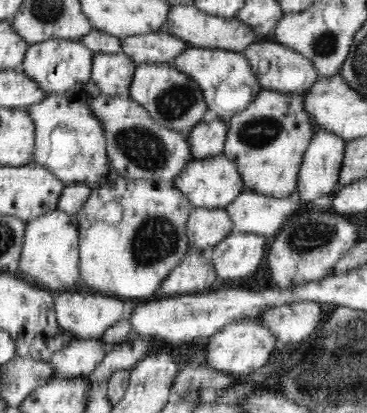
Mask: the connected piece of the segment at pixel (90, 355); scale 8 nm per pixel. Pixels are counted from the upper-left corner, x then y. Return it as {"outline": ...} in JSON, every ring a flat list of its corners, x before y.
{"outline":[[74,339,67,347,53,353,50,361,53,373,63,378,87,378,108,352,99,339]]}

